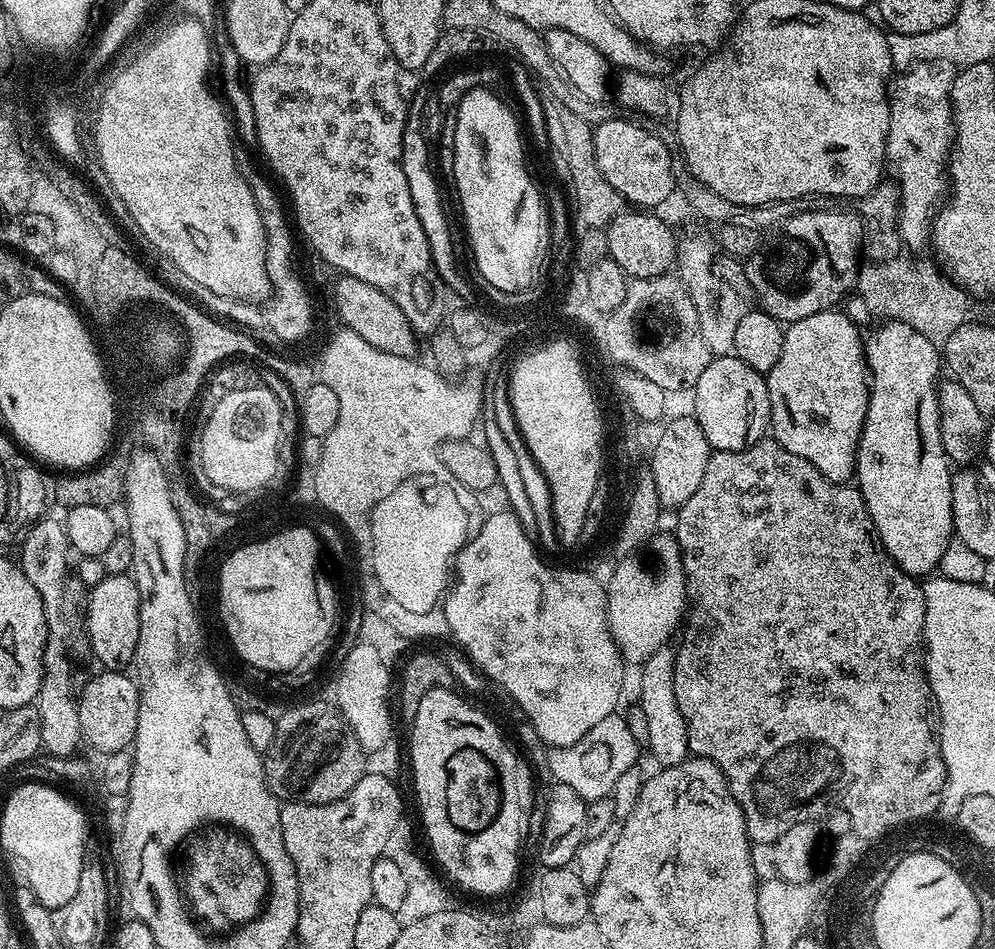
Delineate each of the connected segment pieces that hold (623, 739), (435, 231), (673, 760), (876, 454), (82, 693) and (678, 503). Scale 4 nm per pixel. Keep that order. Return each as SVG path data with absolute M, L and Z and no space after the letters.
M613 714L602 718L594 730L587 732L578 742L565 748L553 748L547 753L548 768L552 771L552 780L558 784L570 786L586 802L597 800L615 793L616 783L636 764L638 749L630 734L625 717Z
M420 92L413 100L411 97L408 105L407 124L403 128L402 138L402 168L409 183L410 198L413 199L418 222L421 222L422 228L426 233L428 249L430 249L432 256L432 264L441 278L441 283L447 287L449 285L454 290L458 290L465 286L466 280L456 262L450 224L442 206L443 195L439 187L439 179L432 165L432 148L428 146L426 134L422 126L428 100L425 94Z
M668 646L660 648L643 663L640 678L640 698L638 705L644 710L649 729L649 755L663 768L680 765L689 757L688 731L685 719L678 708L677 698L674 697L674 666L676 665L675 651Z
M889 319L877 324L872 333L867 333L864 342L864 362L868 366L870 387L868 409L856 451L854 480L866 502L882 546L892 561L906 574L927 578L939 569L942 554L954 539L951 512L954 472L944 453L940 432L938 381L941 379L942 356L935 343L901 321Z
M104 670L101 673L84 689L79 689L76 709L80 719L80 735L99 754L123 752L131 749L136 739L140 690L137 681L124 676L128 674L123 671Z
M695 415L676 416L660 429L657 446L654 447L652 468L654 486L658 486L658 498L665 509L679 510L686 498L694 495L702 483L702 474L706 474L706 462L710 462L713 448L708 444L702 426L698 426Z

